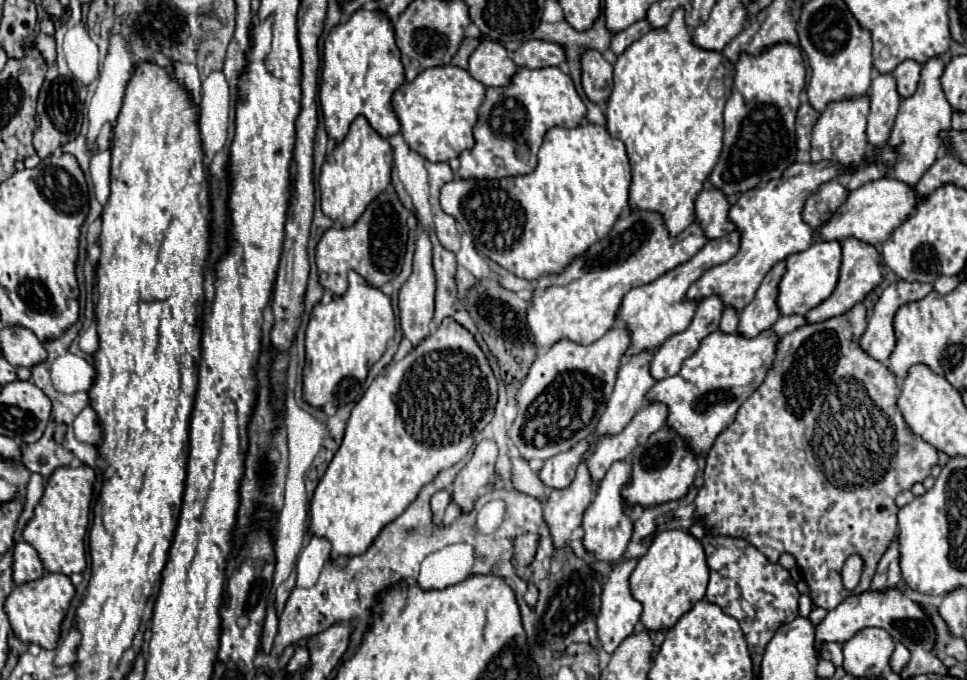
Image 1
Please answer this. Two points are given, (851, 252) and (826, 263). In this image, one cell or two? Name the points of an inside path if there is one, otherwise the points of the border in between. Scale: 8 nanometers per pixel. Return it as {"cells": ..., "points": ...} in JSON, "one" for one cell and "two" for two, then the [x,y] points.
{"cells":"two","points":[[804,316],[810,309],[814,309],[814,307],[817,307],[822,301],[830,297],[832,291],[836,288],[841,267],[841,244]]}

